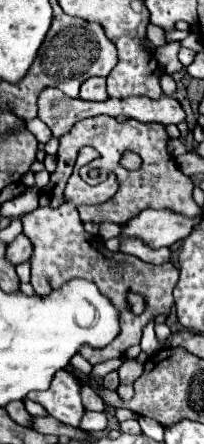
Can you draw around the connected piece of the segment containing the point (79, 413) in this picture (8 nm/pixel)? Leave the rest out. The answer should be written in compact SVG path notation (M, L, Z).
M57 371L47 391L33 391L27 399L41 403L51 417L73 427L79 427L85 411L79 397L79 381L67 371Z

